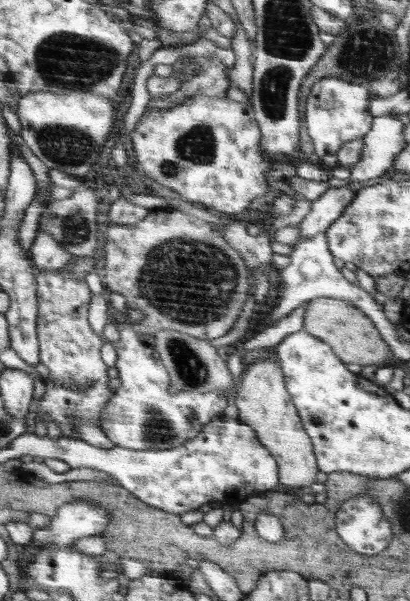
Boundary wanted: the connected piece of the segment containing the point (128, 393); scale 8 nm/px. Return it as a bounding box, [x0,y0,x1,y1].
[99,322,228,450]

